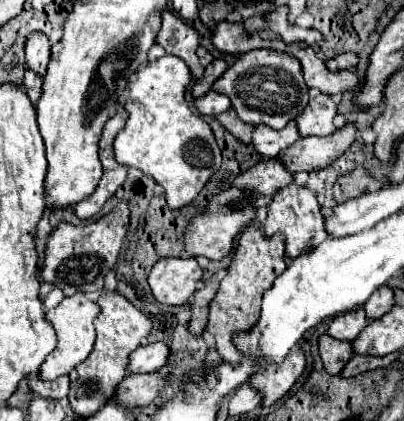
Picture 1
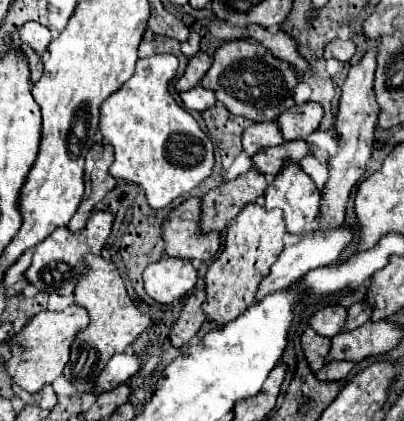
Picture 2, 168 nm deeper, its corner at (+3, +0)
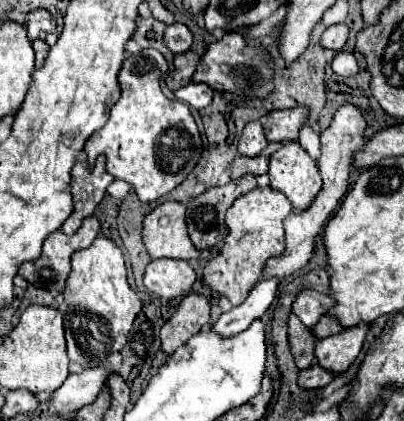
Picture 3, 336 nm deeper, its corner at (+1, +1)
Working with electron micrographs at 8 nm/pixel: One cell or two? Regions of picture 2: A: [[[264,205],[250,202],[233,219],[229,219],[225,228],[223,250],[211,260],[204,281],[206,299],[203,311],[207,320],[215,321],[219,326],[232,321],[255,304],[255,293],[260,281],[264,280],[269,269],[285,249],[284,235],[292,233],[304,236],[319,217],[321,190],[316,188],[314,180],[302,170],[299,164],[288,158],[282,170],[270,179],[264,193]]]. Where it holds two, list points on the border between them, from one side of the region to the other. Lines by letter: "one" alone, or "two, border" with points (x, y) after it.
A: two, border (263, 205), (269, 209), (276, 207), (281, 210), (287, 231)

